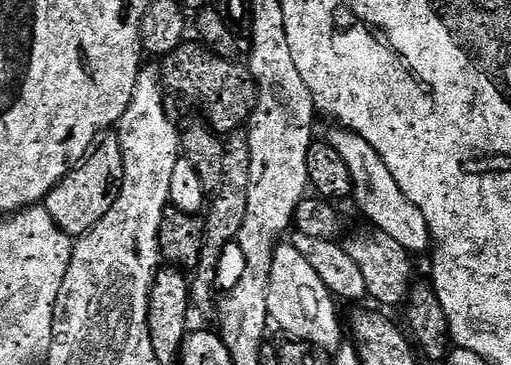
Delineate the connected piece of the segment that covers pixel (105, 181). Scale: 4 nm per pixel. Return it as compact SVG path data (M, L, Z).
M112 129L101 131L91 149L80 158L80 162L61 177L54 189L50 189L42 205L62 233L69 237L79 237L94 229L94 225L98 225L98 221L110 213L123 180L124 158L120 136Z

